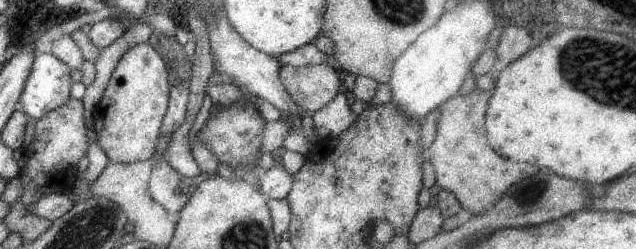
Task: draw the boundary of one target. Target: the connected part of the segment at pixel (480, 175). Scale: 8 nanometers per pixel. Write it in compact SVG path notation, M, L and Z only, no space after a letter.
M476 87L467 95L453 95L439 107L434 138L427 147L428 159L433 164L434 183L441 190L453 193L460 207L479 215L493 207L501 195L513 183L527 179L539 171L539 167L505 159L497 155L488 144L485 135L484 113L490 92Z

